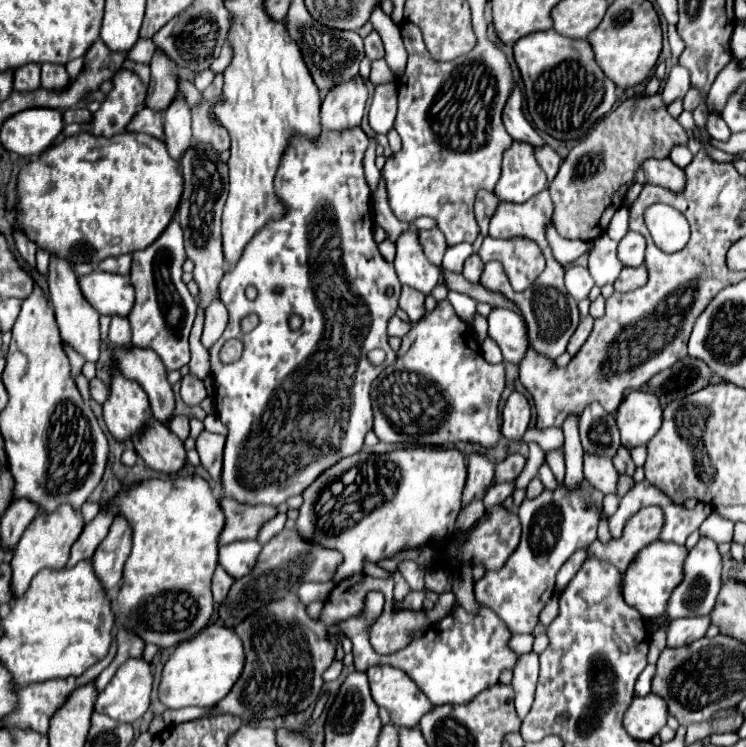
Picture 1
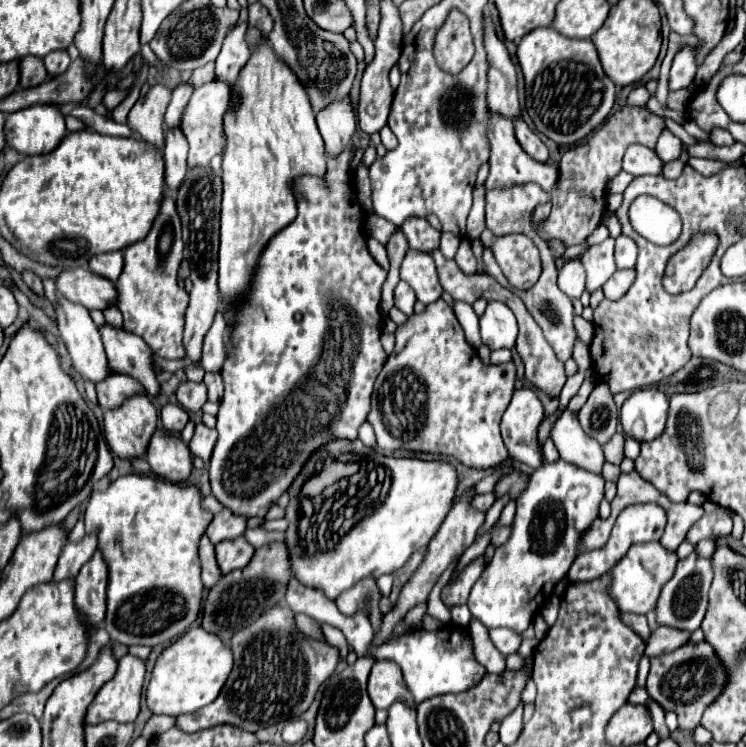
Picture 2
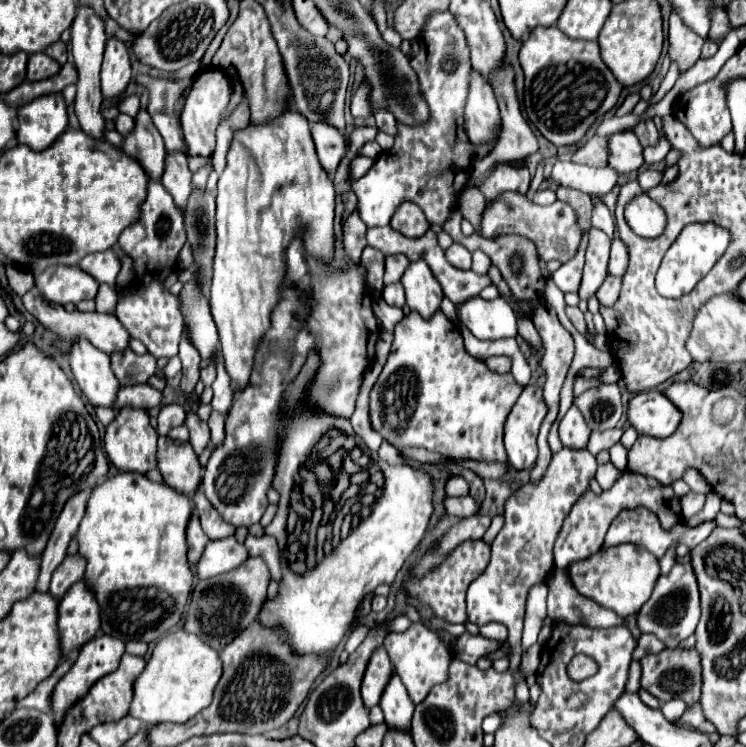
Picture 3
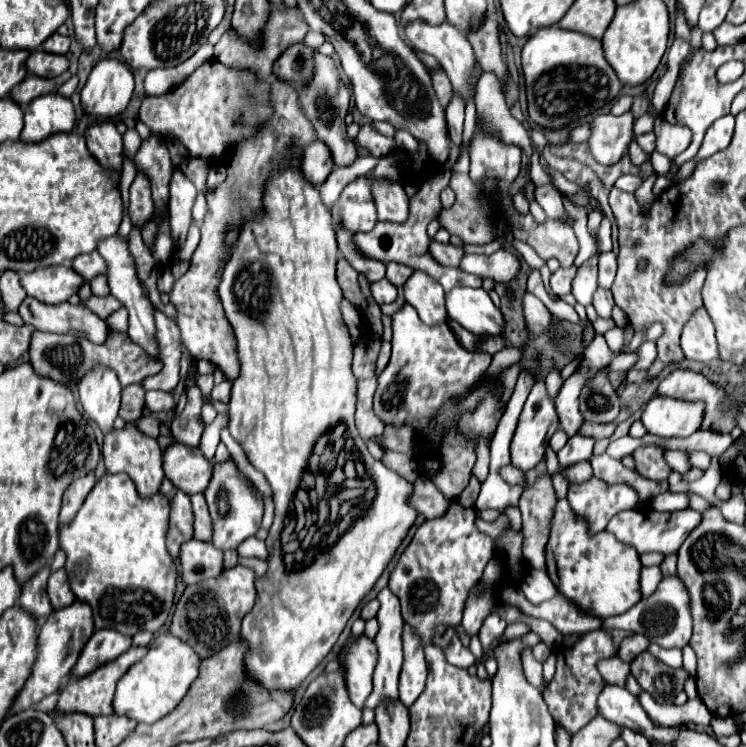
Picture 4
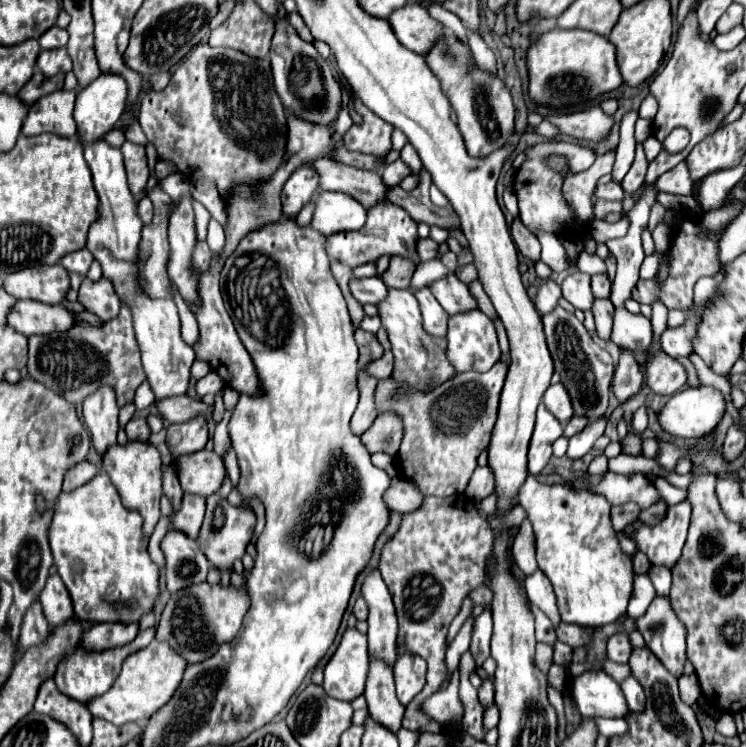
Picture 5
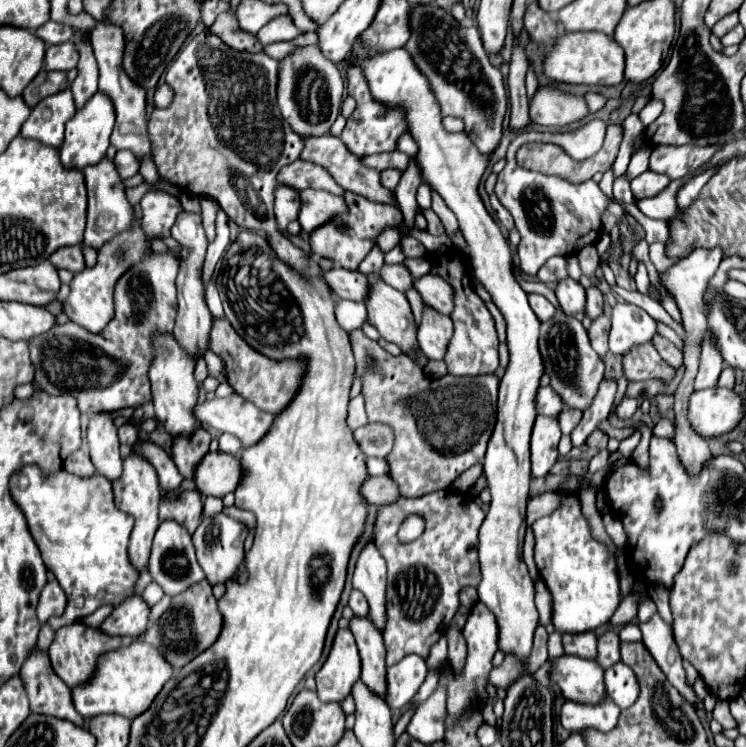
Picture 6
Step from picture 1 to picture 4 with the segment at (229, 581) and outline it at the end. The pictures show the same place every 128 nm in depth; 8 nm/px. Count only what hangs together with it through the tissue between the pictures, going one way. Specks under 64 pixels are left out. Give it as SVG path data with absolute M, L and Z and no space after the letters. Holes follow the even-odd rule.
M176 492L170 498L172 502L172 510L170 510L170 530L168 530L168 552L178 558L180 554L180 544L192 540L192 524L194 524L194 516L192 516L192 506L190 506L190 498L184 492Z

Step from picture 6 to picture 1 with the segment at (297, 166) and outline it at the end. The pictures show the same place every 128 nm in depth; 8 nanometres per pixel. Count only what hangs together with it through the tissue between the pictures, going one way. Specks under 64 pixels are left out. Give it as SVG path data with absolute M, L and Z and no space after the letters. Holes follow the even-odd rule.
M422 230L420 232L420 244L424 248L424 254L426 258L434 264L434 266L442 266L442 256L448 248L446 240L444 240L444 234L440 230Z

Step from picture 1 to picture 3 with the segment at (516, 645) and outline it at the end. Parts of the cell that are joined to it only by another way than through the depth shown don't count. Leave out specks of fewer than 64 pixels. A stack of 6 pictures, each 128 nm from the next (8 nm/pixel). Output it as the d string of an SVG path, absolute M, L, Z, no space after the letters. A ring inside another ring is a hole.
M490 622L490 624L482 626L482 628L480 628L480 634L482 634L484 638L498 640L498 642L506 642L506 638L508 638L508 632L506 632L504 624L498 624L498 622Z

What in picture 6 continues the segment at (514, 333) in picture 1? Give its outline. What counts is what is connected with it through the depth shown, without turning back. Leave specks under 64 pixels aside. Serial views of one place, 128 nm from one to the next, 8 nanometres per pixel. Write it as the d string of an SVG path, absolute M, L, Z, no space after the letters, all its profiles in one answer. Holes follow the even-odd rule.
M426 274L422 278L418 278L414 282L414 286L418 288L424 304L432 306L434 310L442 312L442 314L450 314L454 304L452 304L452 288L450 284L436 274Z

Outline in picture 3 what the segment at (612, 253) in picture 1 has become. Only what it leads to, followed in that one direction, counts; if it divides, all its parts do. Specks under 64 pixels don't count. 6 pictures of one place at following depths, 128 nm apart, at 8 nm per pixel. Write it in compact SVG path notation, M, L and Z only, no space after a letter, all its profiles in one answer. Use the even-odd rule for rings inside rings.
M592 228L590 232L590 244L586 250L586 264L584 264L584 276L580 284L580 298L588 300L596 290L602 286L602 282L608 276L608 256L610 256L610 238L598 230Z

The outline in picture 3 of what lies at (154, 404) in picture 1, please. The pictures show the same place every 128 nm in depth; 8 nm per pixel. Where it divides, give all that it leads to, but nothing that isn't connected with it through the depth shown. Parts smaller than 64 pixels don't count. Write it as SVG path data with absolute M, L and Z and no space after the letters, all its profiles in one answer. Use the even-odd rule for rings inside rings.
M32 288L24 298L24 306L30 314L34 314L50 332L58 334L60 338L64 340L70 340L70 338L76 338L76 336L84 336L88 338L96 348L100 348L102 352L106 354L112 354L112 352L124 352L130 348L130 334L128 330L120 324L120 320L112 314L100 314L100 312L66 312L60 304L52 304L52 302L46 302L38 288Z

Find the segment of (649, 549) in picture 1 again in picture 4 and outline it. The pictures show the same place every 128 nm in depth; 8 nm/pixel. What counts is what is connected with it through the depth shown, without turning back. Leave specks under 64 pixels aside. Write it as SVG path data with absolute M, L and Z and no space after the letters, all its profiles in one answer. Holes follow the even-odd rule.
M558 500L552 520L550 542L546 548L546 564L558 592L574 600L600 618L624 614L642 600L640 596L640 554L636 548L618 542L612 534L600 532L590 536L588 524L574 516L568 500Z

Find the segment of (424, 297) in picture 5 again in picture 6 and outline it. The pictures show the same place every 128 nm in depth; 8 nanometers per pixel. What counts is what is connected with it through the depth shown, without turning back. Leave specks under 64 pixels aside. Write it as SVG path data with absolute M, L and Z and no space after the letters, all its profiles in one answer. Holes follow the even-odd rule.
M424 308L422 322L418 326L418 344L422 352L430 360L442 360L450 338L452 338L450 316L440 316L440 312L432 312L430 308Z

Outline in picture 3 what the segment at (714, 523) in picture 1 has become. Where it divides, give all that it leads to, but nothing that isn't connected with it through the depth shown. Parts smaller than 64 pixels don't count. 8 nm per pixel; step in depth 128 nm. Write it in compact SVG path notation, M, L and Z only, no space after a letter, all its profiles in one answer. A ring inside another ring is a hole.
M710 492L708 498L706 498L704 510L698 512L696 516L692 516L690 520L686 520L686 524L692 528L692 526L700 526L700 524L704 524L708 520L716 520L716 516L720 512L720 502L722 502L722 498L718 494L714 494L714 492ZM672 544L672 548L668 548L668 552L660 558L660 568L662 568L662 576L670 572L670 568L676 564L676 546L678 544Z

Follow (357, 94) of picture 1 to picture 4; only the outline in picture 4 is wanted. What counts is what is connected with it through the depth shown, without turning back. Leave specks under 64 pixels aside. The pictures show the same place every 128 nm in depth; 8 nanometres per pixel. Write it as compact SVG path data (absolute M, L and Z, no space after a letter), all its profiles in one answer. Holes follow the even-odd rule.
M314 140L310 146L306 146L304 158L302 158L302 172L308 180L312 180L312 184L316 186L324 184L332 170L334 170L332 152L328 152L326 144L320 144L320 140Z

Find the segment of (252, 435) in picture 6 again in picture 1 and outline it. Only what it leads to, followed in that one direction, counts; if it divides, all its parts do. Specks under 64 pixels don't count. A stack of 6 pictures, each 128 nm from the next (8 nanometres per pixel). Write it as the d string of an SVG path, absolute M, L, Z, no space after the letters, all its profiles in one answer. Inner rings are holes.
M98 378L90 380L90 396L92 396L92 400L96 400L98 404L104 404L108 394L110 394L110 390L108 390L108 386L104 382L100 382Z

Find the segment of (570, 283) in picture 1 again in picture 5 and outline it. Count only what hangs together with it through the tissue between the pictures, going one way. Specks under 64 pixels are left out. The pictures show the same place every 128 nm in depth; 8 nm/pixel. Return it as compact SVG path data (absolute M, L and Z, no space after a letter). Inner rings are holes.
M546 280L540 290L538 290L538 296L536 296L536 306L542 314L548 314L556 304L558 304L558 298L562 296L562 290L560 286L554 282L554 280Z

